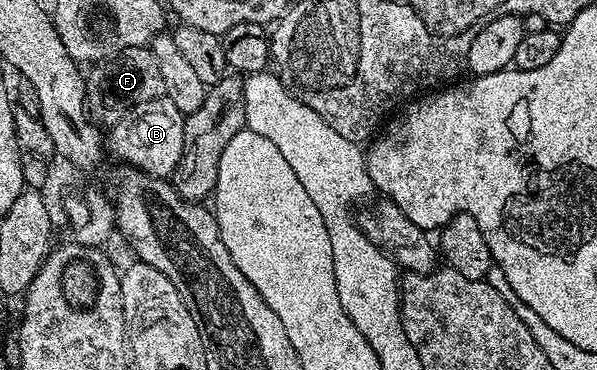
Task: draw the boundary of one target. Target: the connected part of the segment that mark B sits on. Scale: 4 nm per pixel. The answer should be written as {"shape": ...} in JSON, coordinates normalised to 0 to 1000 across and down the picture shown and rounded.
{"shape":[[[280,262],[253,268],[214,303],[196,332],[186,335],[188,368],[179,368],[179,395],[186,416],[189,408],[201,427],[203,443],[233,454],[248,473],[286,476],[305,424],[308,316],[298,284],[291,284],[291,273]]]}

